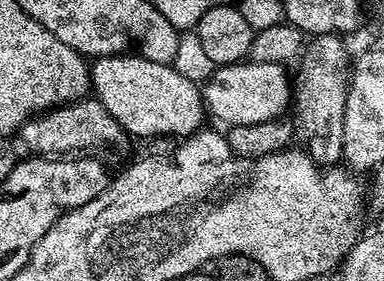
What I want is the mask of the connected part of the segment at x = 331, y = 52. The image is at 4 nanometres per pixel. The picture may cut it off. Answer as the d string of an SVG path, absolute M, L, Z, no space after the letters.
M321 33L312 41L302 62L300 74L294 82L294 104L299 108L300 120L309 130L312 140L306 150L321 168L335 167L342 160L344 118L349 91L346 50L339 35Z

